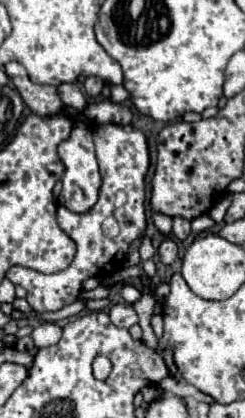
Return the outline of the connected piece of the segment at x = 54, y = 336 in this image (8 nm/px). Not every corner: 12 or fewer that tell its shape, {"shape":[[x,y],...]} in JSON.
{"shape":[[51,322],[39,324],[33,334],[37,348],[53,346],[61,338],[61,328]]}

